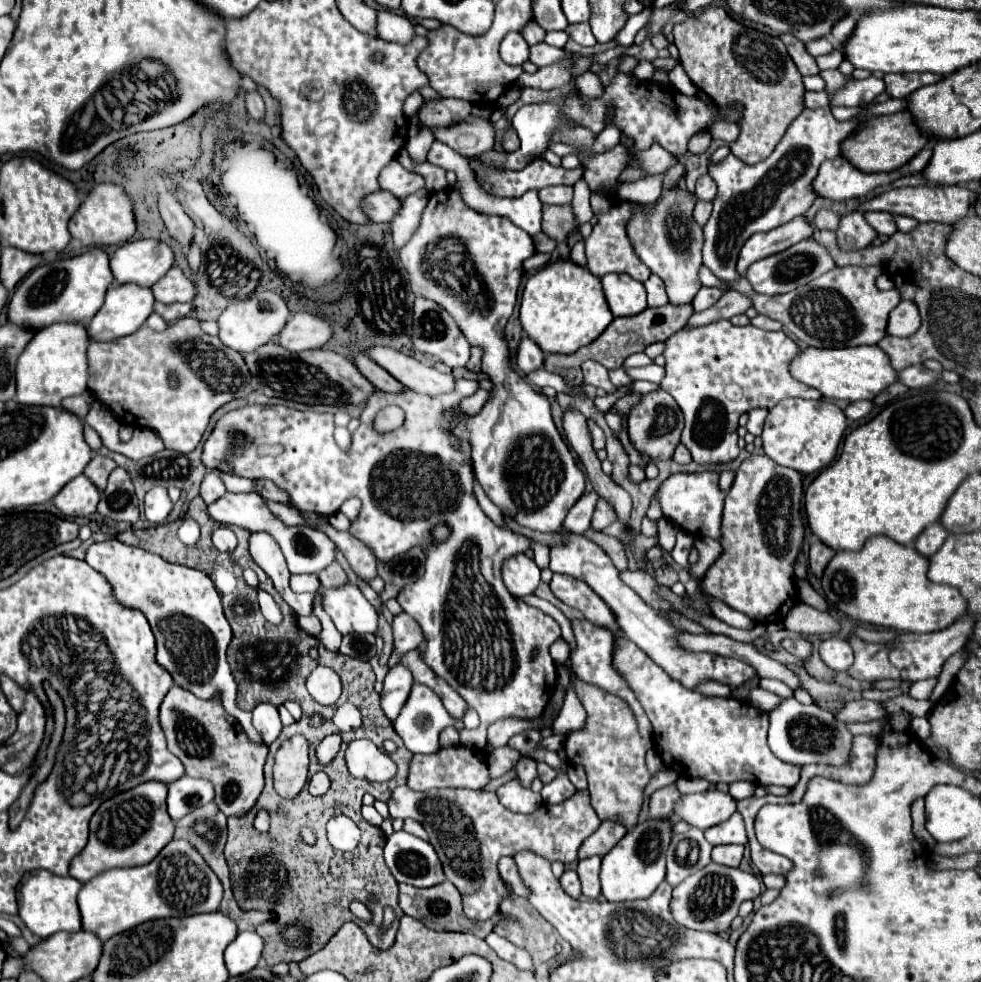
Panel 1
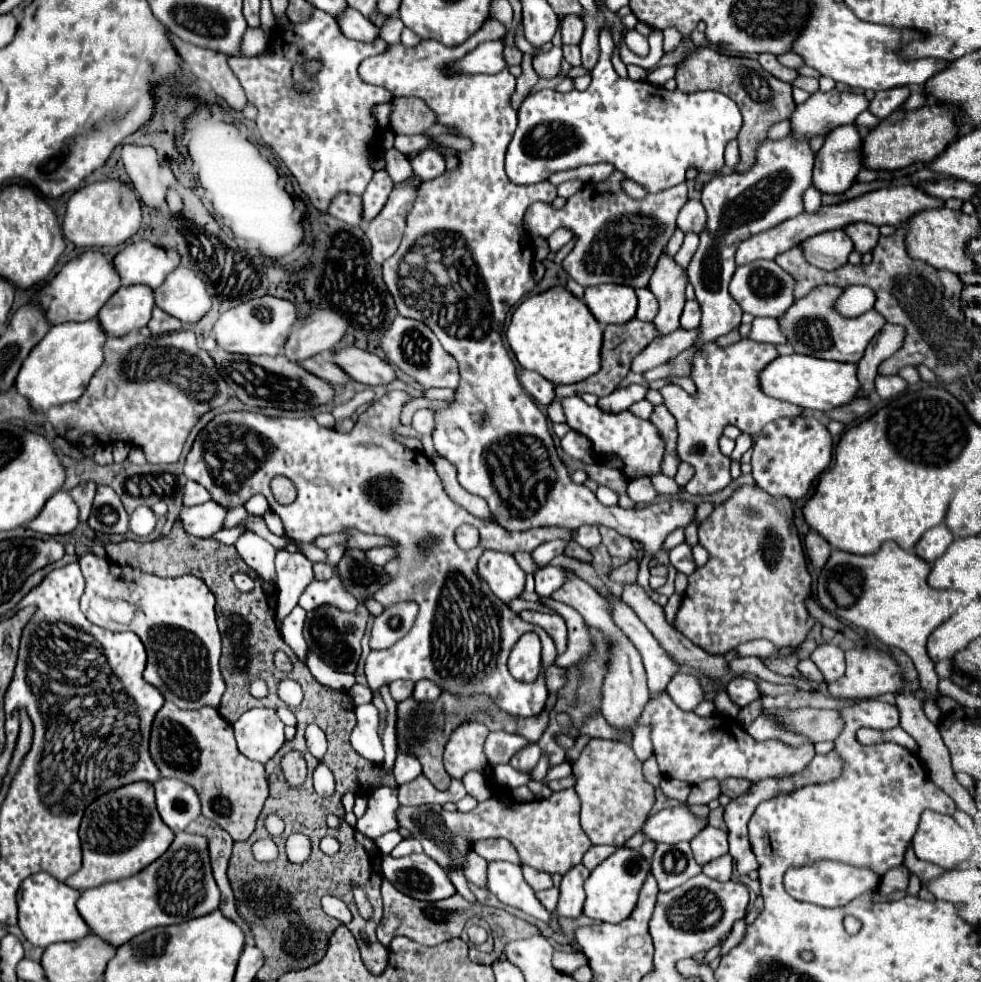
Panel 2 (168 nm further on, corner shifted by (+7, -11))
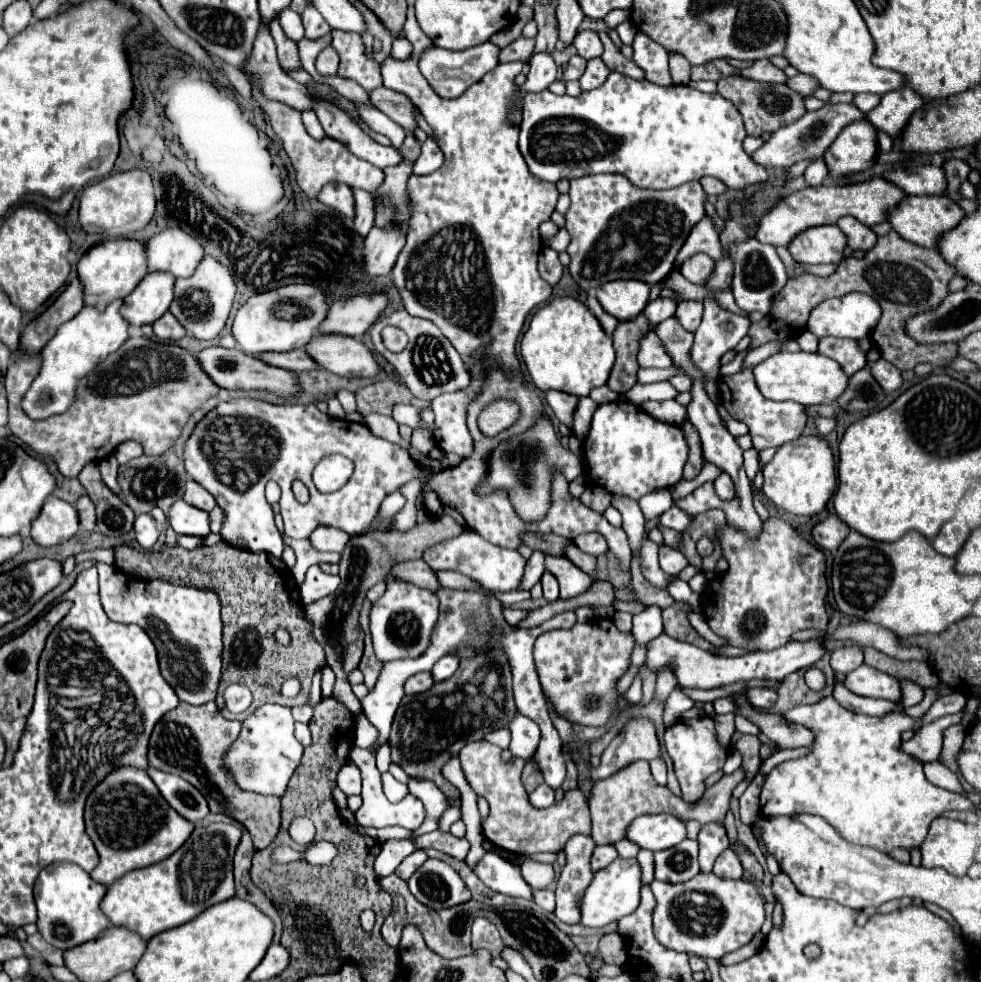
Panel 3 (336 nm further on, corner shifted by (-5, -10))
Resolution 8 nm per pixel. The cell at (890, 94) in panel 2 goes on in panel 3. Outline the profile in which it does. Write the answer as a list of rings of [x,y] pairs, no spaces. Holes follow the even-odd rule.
[[[904,86],[900,90],[884,94],[882,100],[880,100],[880,104],[874,110],[870,110],[866,114],[866,118],[876,128],[880,128],[880,130],[888,132],[892,138],[896,138],[902,132],[902,128],[906,126],[906,122],[910,120],[910,116],[922,104],[924,104],[922,96],[916,90]]]

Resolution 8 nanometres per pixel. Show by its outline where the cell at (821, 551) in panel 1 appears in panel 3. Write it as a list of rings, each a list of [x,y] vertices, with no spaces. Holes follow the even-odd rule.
[[[830,514],[824,522],[820,522],[812,528],[812,536],[814,536],[816,544],[822,550],[828,550],[830,554],[836,554],[836,550],[840,548],[840,544],[848,536],[848,532],[850,532],[848,526],[844,526],[844,522],[840,522],[840,518],[836,518],[834,514]]]

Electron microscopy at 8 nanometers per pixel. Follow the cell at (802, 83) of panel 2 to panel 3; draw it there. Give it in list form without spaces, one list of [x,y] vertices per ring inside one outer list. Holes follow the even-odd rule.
[[[798,74],[794,78],[788,78],[786,82],[792,90],[796,90],[800,96],[810,96],[814,90],[820,88],[820,82],[816,82],[816,78],[808,76],[808,74]]]

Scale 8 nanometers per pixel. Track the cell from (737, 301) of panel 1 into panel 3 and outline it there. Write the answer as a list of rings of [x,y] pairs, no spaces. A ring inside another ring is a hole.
[[[650,332],[648,336],[642,338],[640,342],[640,352],[638,352],[638,364],[642,368],[668,368],[672,366],[672,358],[668,356],[668,350],[664,350],[664,344],[660,338]]]

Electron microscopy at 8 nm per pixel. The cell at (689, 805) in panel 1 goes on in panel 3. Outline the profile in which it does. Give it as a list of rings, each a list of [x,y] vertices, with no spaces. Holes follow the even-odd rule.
[[[670,814],[640,816],[628,826],[628,840],[648,848],[652,852],[666,850],[680,844],[686,838],[686,824]]]

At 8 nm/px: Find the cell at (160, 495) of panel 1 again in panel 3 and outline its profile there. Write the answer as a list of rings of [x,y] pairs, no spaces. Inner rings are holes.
[[[140,514],[134,522],[134,532],[136,532],[136,540],[142,548],[150,550],[156,540],[158,540],[158,528],[156,528],[156,520],[150,514]]]

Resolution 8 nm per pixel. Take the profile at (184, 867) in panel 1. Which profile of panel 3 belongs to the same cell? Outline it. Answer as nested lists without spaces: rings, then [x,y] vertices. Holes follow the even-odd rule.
[[[230,824],[196,826],[194,832],[190,834],[190,838],[172,856],[168,856],[166,860],[162,860],[154,866],[128,872],[120,880],[116,880],[108,888],[106,896],[102,898],[100,910],[106,914],[106,918],[110,920],[112,926],[124,926],[124,928],[136,932],[138,936],[142,936],[144,940],[150,940],[152,936],[156,936],[156,934],[160,934],[168,928],[182,926],[182,924],[194,920],[206,908],[210,908],[214,904],[220,904],[220,902],[234,896],[232,856],[234,856],[234,850],[236,850],[238,842],[240,842],[240,830],[236,826],[230,826]]]

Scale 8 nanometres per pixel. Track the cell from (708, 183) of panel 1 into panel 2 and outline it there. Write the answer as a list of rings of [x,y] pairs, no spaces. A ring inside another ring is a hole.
[[[690,199],[680,215],[678,215],[678,229],[682,229],[682,233],[702,233],[706,227],[706,211],[702,207],[700,201]]]

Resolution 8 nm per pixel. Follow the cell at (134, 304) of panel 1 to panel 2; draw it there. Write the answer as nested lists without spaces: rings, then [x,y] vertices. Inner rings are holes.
[[[144,285],[120,287],[100,309],[98,321],[108,335],[122,337],[146,327],[154,309],[154,291]]]

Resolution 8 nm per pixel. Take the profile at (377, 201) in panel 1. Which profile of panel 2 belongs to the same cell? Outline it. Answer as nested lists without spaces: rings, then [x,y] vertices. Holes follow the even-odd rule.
[[[340,193],[336,195],[336,199],[332,199],[328,213],[352,227],[362,225],[362,201],[358,195],[348,195],[348,193]]]

